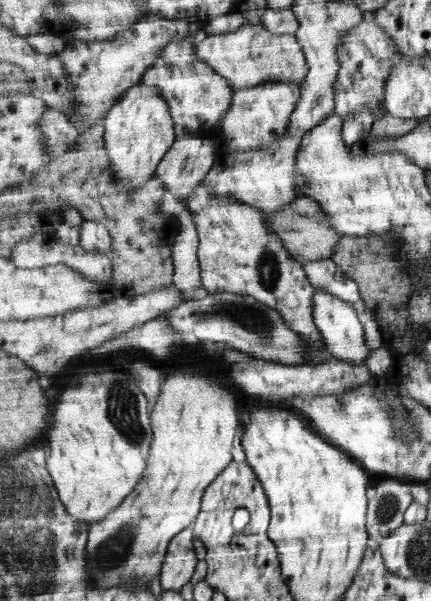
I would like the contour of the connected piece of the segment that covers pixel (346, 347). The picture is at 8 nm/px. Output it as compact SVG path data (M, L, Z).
M315 289L313 301L313 315L316 318L317 327L325 338L326 350L332 356L341 358L350 364L367 366L369 354L374 350L367 345L364 325L358 316L355 306L342 300L339 296L334 296L326 289Z

